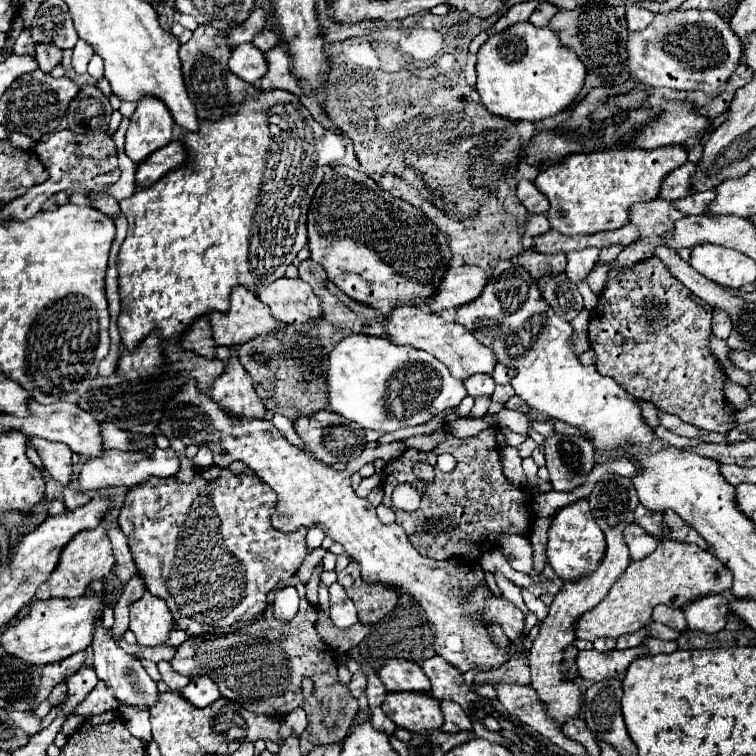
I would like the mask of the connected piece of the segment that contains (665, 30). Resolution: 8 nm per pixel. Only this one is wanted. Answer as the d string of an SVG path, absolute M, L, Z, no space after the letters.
M669 11L659 13L655 21L641 33L631 33L627 39L629 73L647 87L671 87L685 91L717 91L741 59L741 45L715 11Z

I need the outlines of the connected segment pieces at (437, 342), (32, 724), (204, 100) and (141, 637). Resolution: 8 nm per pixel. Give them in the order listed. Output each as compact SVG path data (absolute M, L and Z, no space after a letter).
M399 307L393 311L393 315L389 319L383 319L383 325L387 329L387 337L389 341L397 343L397 345L411 345L415 349L423 349L427 353L431 353L433 357L437 357L441 363L445 363L451 371L453 377L457 379L467 379L475 373L487 373L493 375L495 369L495 353L485 347L483 343L479 343L473 333L469 333L465 327L457 325L457 323L447 323L441 315L435 315L427 309L421 307Z
M7 711L11 715L11 719L29 735L35 735L41 731L41 719L35 715L35 711L29 713L19 713L19 711Z
M199 25L195 29L193 37L179 49L185 85L187 85L191 101L197 107L199 119L219 121L229 113L237 113L237 109L245 97L261 91L231 73L231 69L227 67L229 55L231 55L231 49L225 43L225 35L217 29L211 29L209 25Z
M149 591L131 605L131 631L137 637L139 647L165 645L175 621L167 603Z

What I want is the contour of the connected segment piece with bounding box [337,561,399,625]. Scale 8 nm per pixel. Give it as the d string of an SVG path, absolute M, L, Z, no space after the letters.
M351 561L347 569L337 575L337 583L345 589L347 597L359 611L359 623L375 625L393 613L397 607L397 593L385 585L365 583L359 573L357 561Z

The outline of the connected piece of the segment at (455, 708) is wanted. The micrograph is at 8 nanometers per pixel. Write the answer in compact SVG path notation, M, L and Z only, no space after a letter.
M441 701L441 709L443 709L443 715L445 715L443 731L447 731L447 733L473 731L473 725L471 725L471 721L467 719L467 715L463 713L461 705L451 703L451 701Z

